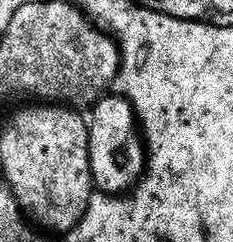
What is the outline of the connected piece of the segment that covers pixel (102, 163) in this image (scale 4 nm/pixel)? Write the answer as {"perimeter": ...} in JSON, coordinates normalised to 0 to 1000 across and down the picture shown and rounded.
{"perimeter":[[[476,393],[416,417],[382,479],[382,669],[403,773],[429,798],[528,802],[597,756],[631,690],[631,632],[562,426],[524,393]]]}

